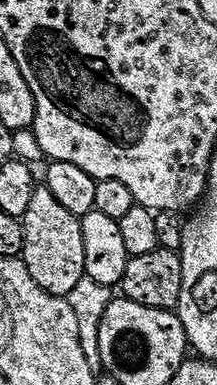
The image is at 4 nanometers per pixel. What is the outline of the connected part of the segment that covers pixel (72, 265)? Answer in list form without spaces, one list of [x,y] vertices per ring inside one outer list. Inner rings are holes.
[[[38,186],[37,192],[31,197],[31,205],[27,205],[27,213],[23,220],[25,224],[25,254],[23,256],[31,277],[44,291],[52,295],[68,297],[71,289],[79,285],[81,279],[86,278],[85,273],[85,229],[82,220],[76,215],[67,213],[59,201],[49,192],[48,187]]]

